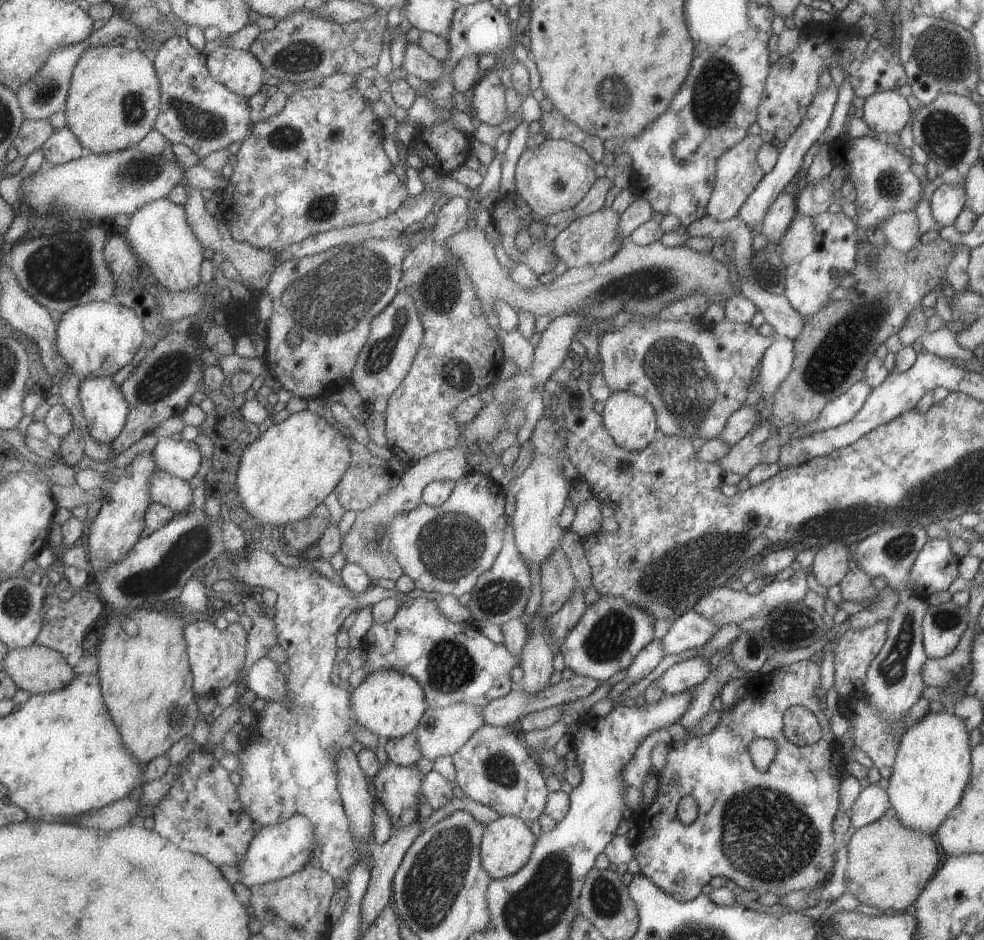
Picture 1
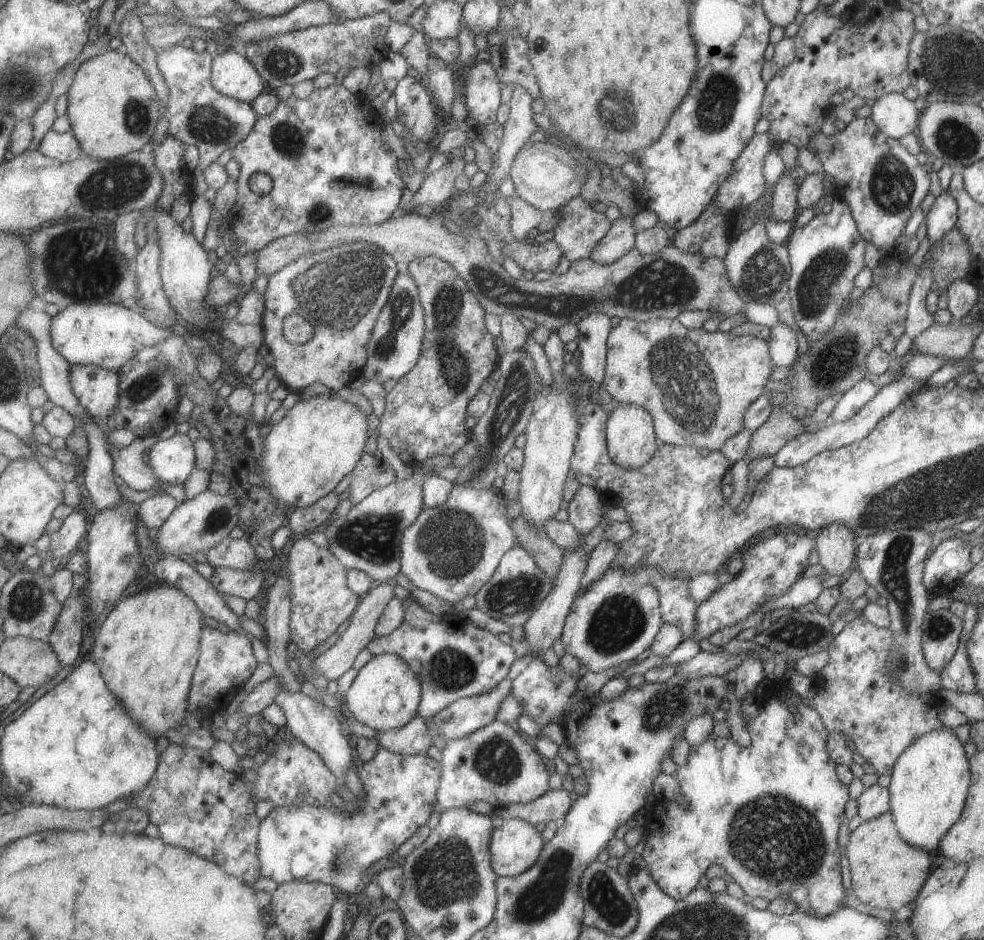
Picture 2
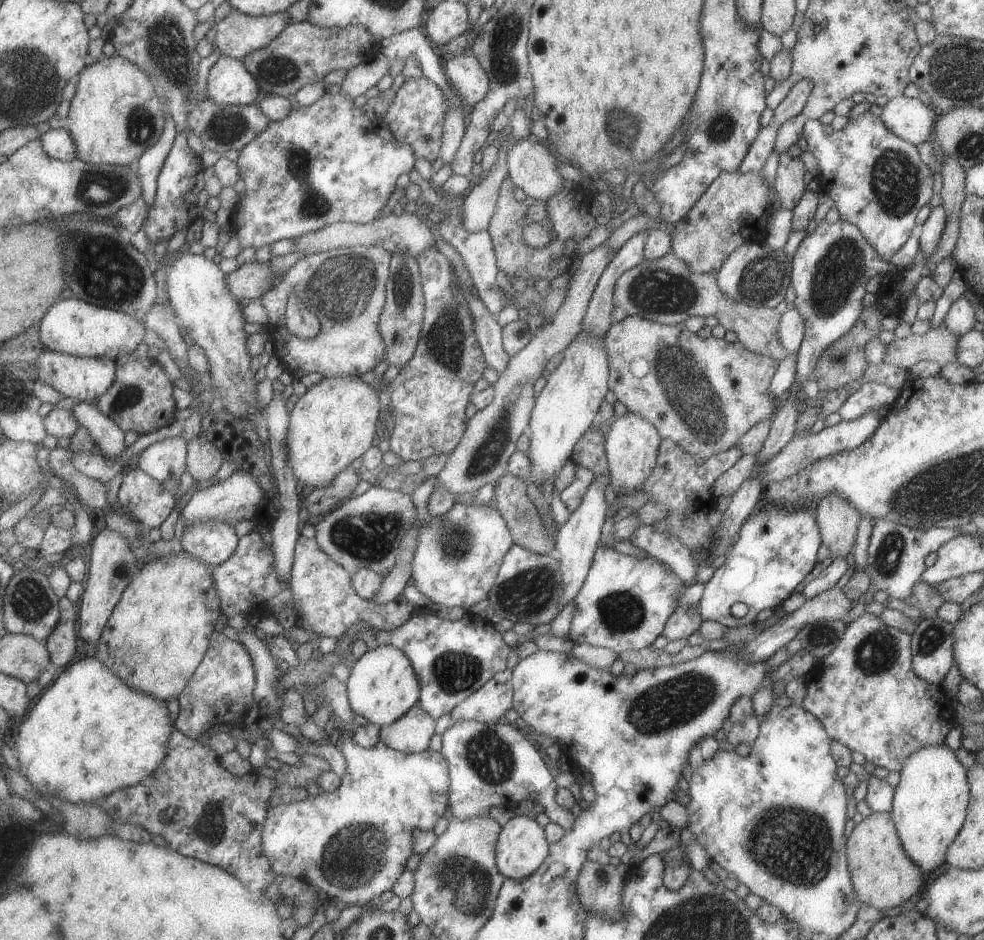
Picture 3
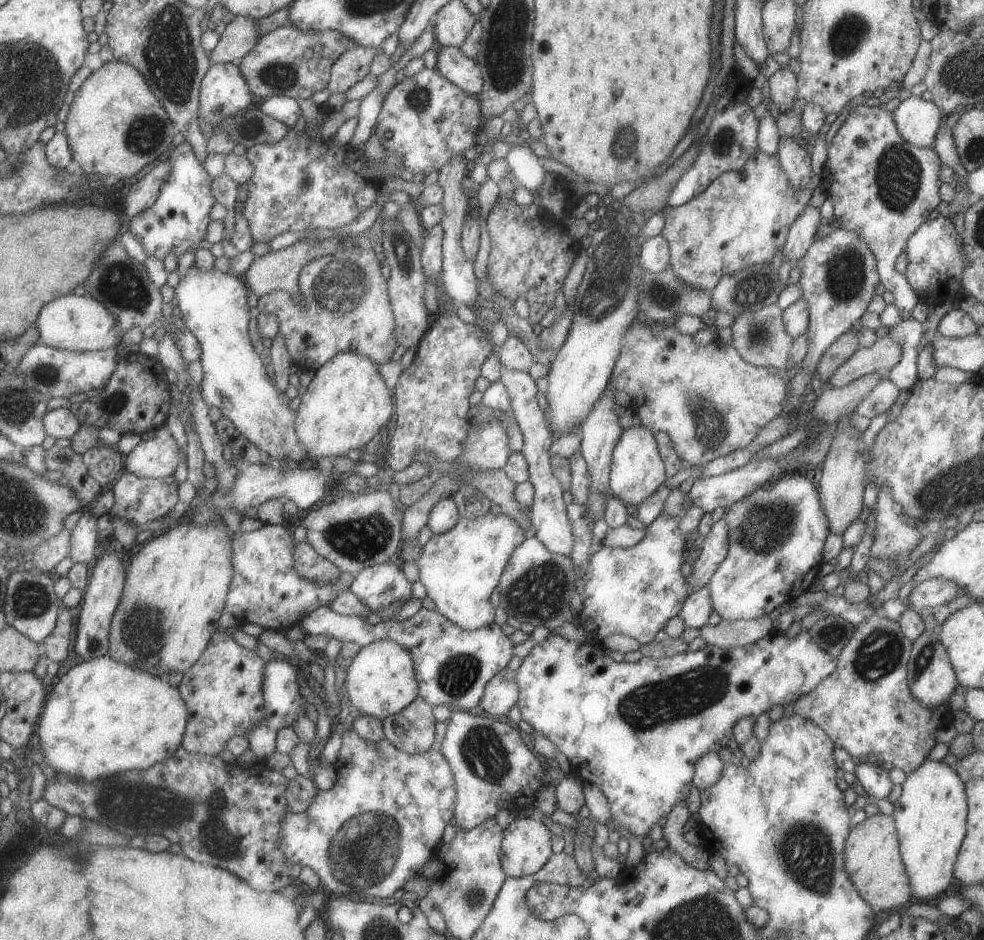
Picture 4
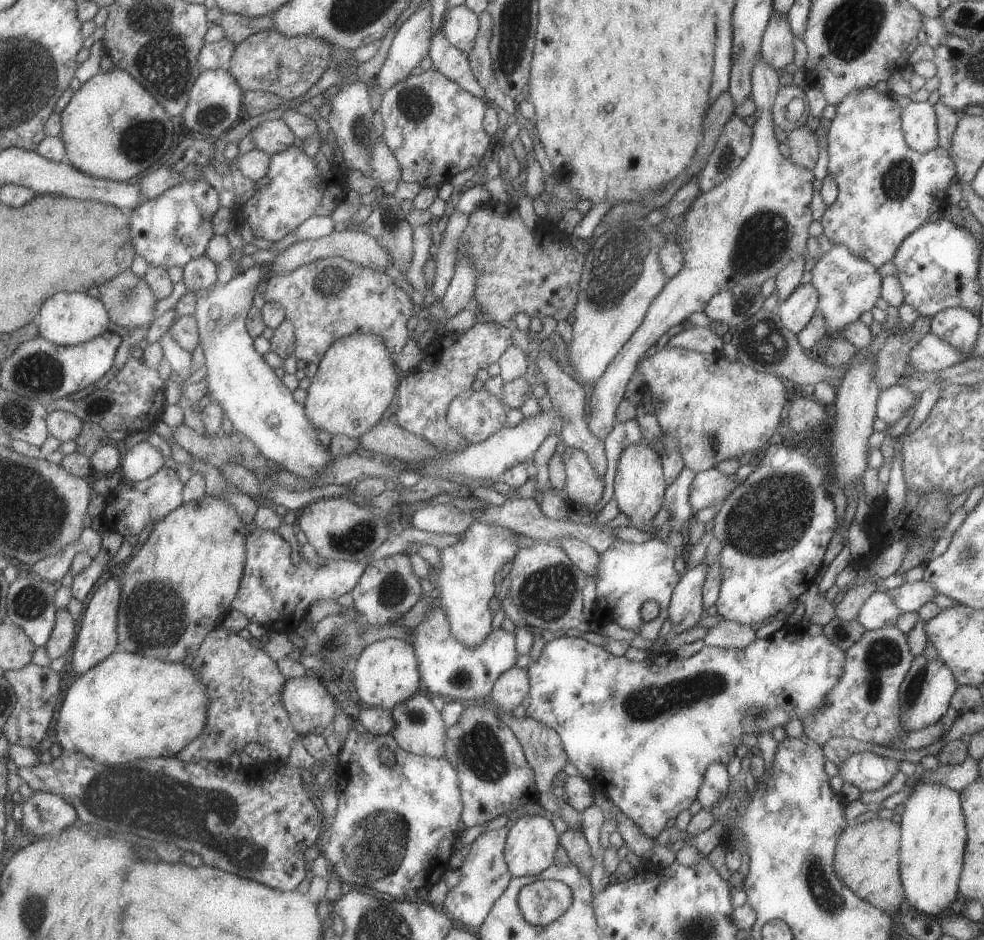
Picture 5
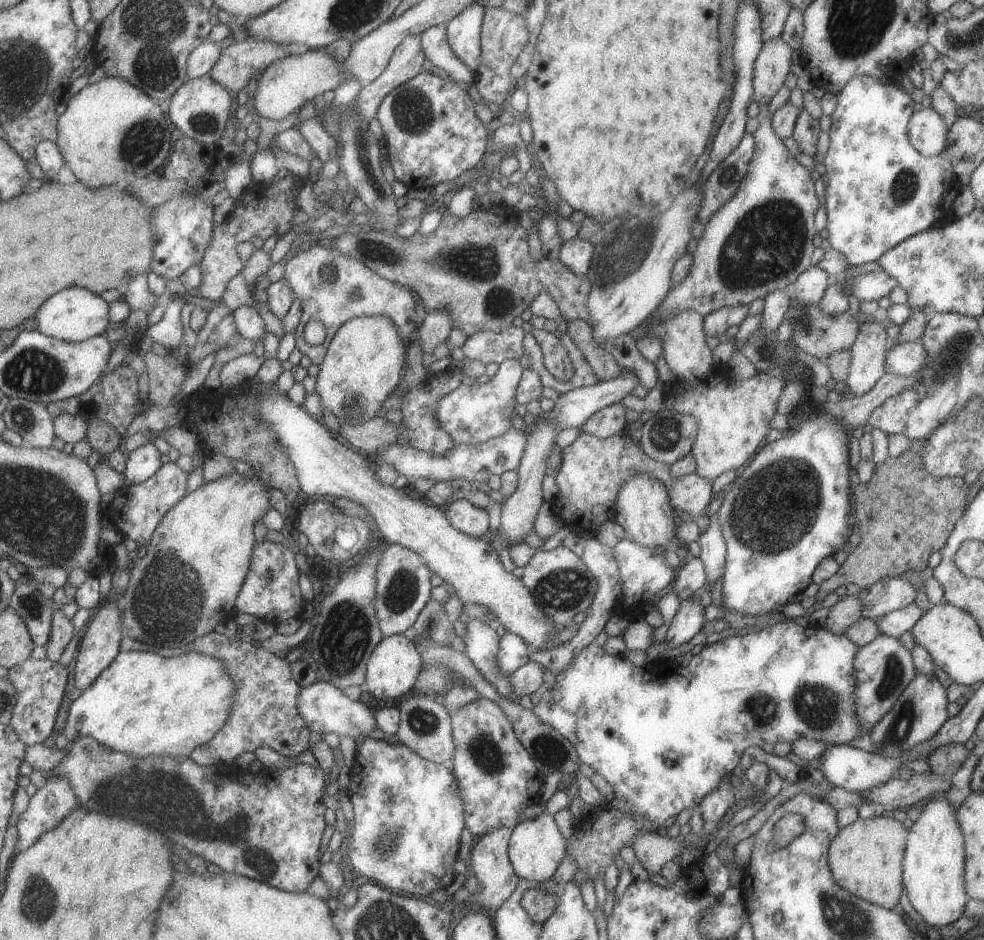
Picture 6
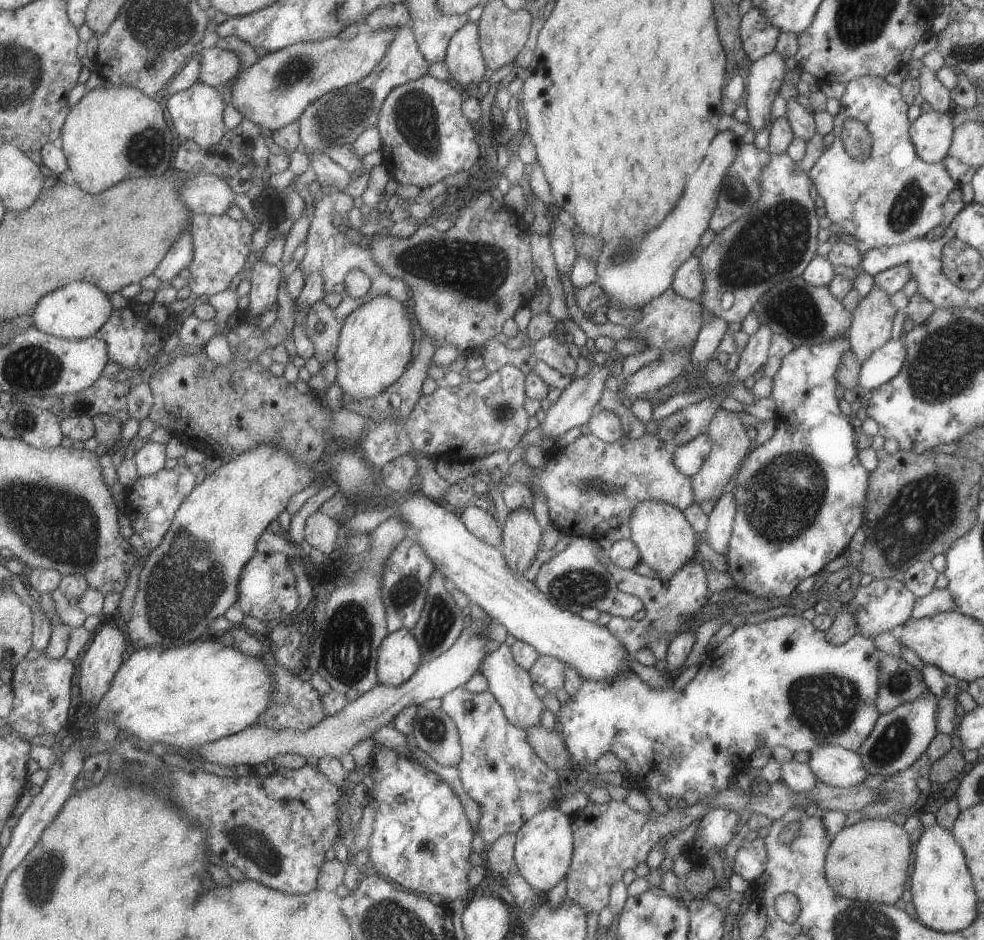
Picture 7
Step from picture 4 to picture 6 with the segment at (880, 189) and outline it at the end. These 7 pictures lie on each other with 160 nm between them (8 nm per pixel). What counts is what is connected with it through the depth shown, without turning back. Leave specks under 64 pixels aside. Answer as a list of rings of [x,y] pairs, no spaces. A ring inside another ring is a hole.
[[[857,76],[857,78],[851,78],[849,82],[843,86],[843,89],[836,95],[837,105],[833,114],[830,116],[830,128],[829,128],[829,149],[825,153],[825,158],[820,165],[821,180],[825,184],[825,204],[824,208],[827,214],[827,225],[825,228],[829,236],[827,237],[831,249],[841,252],[847,260],[849,267],[859,266],[867,262],[875,262],[877,258],[881,257],[881,254],[885,254],[887,250],[891,250],[893,246],[899,244],[903,240],[910,238],[913,234],[930,229],[930,226],[935,220],[941,220],[945,218],[952,210],[952,203],[960,193],[960,186],[957,181],[956,175],[953,173],[951,162],[943,152],[936,156],[922,156],[917,153],[917,150],[913,149],[913,146],[909,143],[906,132],[906,125],[913,114],[913,105],[911,98],[908,94],[905,94],[903,90],[896,87],[894,81],[890,81],[887,85],[881,84],[878,79],[871,78],[869,76]]]

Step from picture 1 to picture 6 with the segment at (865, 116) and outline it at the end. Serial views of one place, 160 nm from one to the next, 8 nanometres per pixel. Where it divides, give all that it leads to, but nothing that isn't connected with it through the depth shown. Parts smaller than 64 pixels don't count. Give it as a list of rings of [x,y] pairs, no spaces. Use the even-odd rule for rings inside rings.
[[[930,107],[921,108],[911,114],[906,132],[909,143],[922,156],[936,156],[945,149],[948,128],[943,118]]]

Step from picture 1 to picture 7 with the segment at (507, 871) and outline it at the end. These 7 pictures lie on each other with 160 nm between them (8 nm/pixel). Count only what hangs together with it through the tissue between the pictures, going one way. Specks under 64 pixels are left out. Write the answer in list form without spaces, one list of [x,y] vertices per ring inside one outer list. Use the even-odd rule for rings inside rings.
[[[543,809],[534,814],[514,834],[514,861],[518,873],[536,891],[548,894],[558,882],[564,880],[573,854],[570,817],[559,809]]]

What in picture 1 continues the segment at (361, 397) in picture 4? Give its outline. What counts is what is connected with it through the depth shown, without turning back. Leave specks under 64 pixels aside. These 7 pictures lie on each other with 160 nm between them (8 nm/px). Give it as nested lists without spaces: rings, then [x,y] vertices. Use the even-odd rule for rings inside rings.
[[[307,409],[294,412],[284,421],[269,425],[256,441],[253,441],[242,456],[238,472],[238,492],[240,504],[246,512],[253,515],[261,524],[283,529],[289,522],[305,518],[320,502],[323,502],[343,476],[351,461],[346,436],[323,417]]]

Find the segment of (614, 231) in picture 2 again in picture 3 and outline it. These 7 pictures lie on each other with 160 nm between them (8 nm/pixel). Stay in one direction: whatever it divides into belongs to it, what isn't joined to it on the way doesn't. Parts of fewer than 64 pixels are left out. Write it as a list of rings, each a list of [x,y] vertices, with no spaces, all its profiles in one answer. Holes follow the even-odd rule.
[[[603,242],[579,259],[576,271],[570,275],[564,299],[557,307],[557,312],[549,322],[539,327],[525,348],[508,358],[505,370],[492,384],[494,397],[491,404],[467,419],[457,446],[448,454],[444,466],[435,476],[433,490],[440,487],[456,496],[463,492],[473,492],[487,482],[493,485],[507,473],[508,458],[516,451],[515,442],[519,435],[527,430],[534,405],[533,383],[541,376],[549,358],[559,354],[581,330],[588,300],[595,290],[600,274],[611,260],[608,258],[609,253]]]

